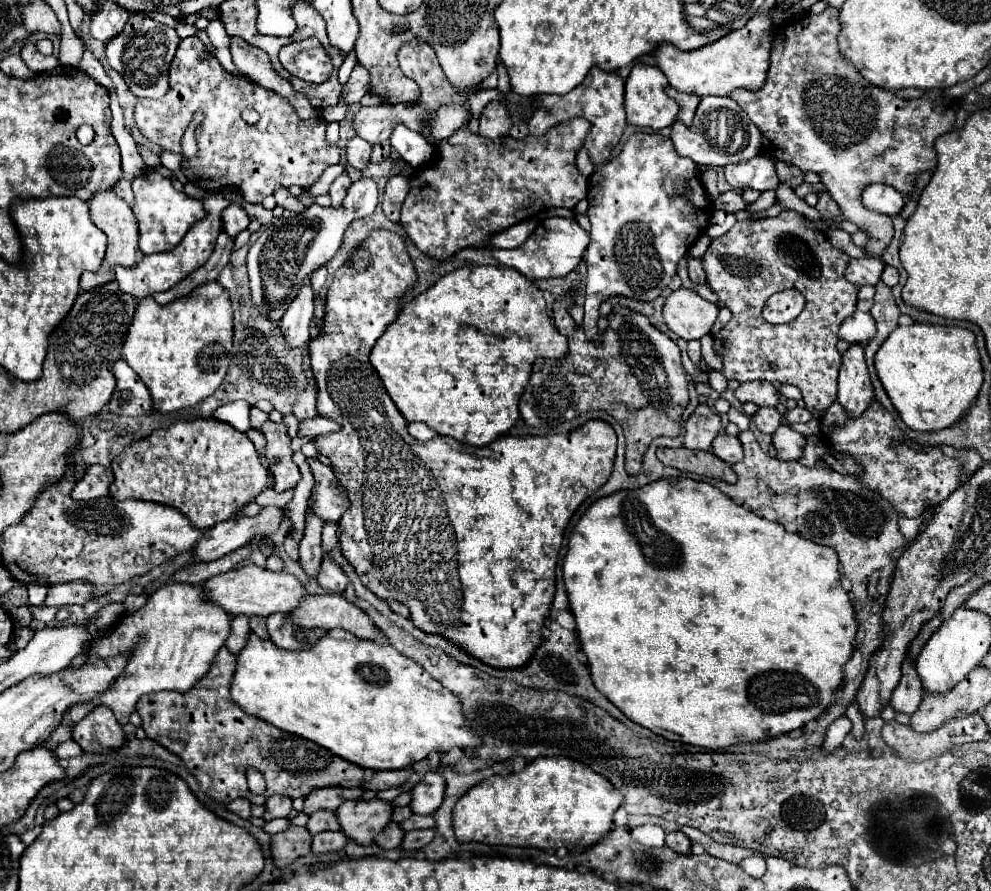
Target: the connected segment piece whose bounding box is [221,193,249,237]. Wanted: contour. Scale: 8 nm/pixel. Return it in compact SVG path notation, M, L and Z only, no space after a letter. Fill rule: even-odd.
M233 195L233 205L229 205L227 209L223 209L223 213L221 213L221 221L223 221L223 231L227 233L227 235L231 235L231 237L237 237L237 233L239 231L243 231L243 229L247 229L247 225L249 225L249 217L247 217L247 213L241 209L241 205L237 203L241 199L241 195Z

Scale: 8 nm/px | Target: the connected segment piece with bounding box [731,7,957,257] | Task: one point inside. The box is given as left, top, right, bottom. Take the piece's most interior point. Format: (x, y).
(815, 111)

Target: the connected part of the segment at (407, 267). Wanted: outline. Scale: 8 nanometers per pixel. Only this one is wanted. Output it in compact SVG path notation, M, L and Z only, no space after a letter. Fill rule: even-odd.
M385 229L371 231L369 237L365 237L361 241L361 247L365 251L369 251L369 259L371 259L369 269L367 271L355 271L353 267L343 265L333 275L333 281L327 289L323 333L317 339L311 339L311 343L309 343L313 377L315 377L317 389L319 389L317 413L321 417L333 419L341 425L341 429L337 433L319 435L319 437L313 439L313 443L317 445L317 451L323 453L325 457L329 457L331 467L337 475L337 483L339 483L339 487L345 489L345 495L351 501L351 505L345 511L343 519L339 521L339 529L337 529L341 553L355 567L361 583L369 591L373 591L379 599L399 601L399 603L407 605L409 611L411 611L413 625L417 629L421 629L423 633L441 635L447 641L451 641L453 645L457 645L461 651L465 651L467 655L471 655L471 657L479 659L481 663L491 665L495 669L521 667L523 663L527 663L527 659L531 659L531 655L535 655L535 651L539 649L539 643L543 641L541 631L545 627L545 619L549 617L549 609L551 609L551 603L553 603L553 597L555 597L555 567L557 567L557 561L559 561L559 547L563 543L563 533L565 533L573 513L577 511L577 507L589 495L593 495L599 487L603 487L607 483L611 471L613 471L615 445L617 445L615 431L613 431L611 425L607 425L603 421L589 421L587 425L571 431L569 435L547 435L547 437L503 435L487 447L465 445L465 443L459 443L453 437L437 437L433 441L423 441L423 443L413 439L407 433L407 421L395 409L395 403L387 395L377 371L369 365L369 351L373 349L373 345L381 337L381 333L397 319L397 315L401 311L399 309L399 299L417 283L417 273L415 273L415 267L413 267L413 261L409 257L409 253L407 253L405 239L399 233L385 231Z

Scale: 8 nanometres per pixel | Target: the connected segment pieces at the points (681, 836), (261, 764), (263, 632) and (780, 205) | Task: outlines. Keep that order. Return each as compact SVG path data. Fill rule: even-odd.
M675 831L675 833L669 833L667 839L665 839L665 845L671 847L675 853L681 853L681 855L687 855L691 853L691 841L687 839L685 833L681 831Z
M221 647L211 671L189 691L157 691L145 695L137 711L149 739L157 741L185 763L187 771L199 781L199 787L215 803L229 803L245 797L251 803L263 805L271 795L287 795L291 799L305 797L313 787L333 787L341 779L363 779L363 769L343 761L325 747L319 747L299 735L285 733L279 727L247 715L231 699L231 679L235 673L237 655ZM255 767L263 773L267 791L253 795L247 787L245 769Z
M253 617L251 619L251 631L259 639L269 639L269 633L267 633L267 627L265 627L265 617Z
M780 183L776 190L777 201L766 211L763 211L759 214L753 213L750 214L747 210L741 210L736 212L734 215L739 221L746 221L750 217L754 219L763 219L767 217L775 217L785 209L795 210L798 213L801 213L806 218L810 220L822 221L820 213L815 207L811 207L804 203L805 201L795 195L795 192L792 188L787 186L785 183Z

